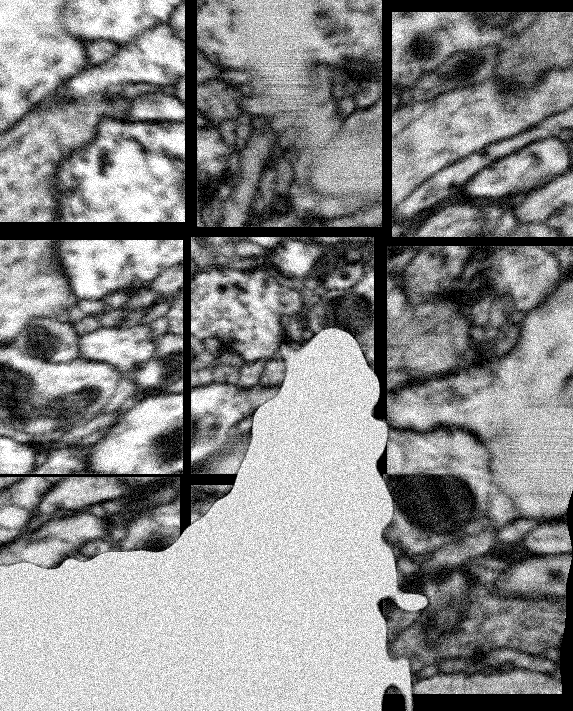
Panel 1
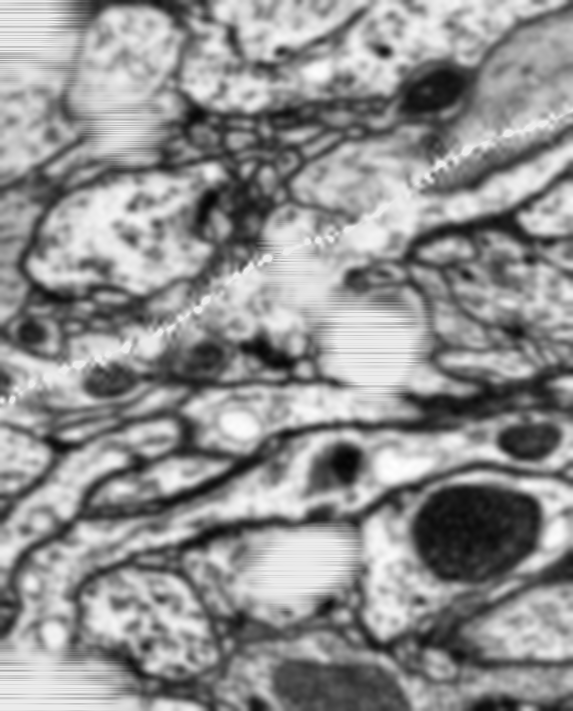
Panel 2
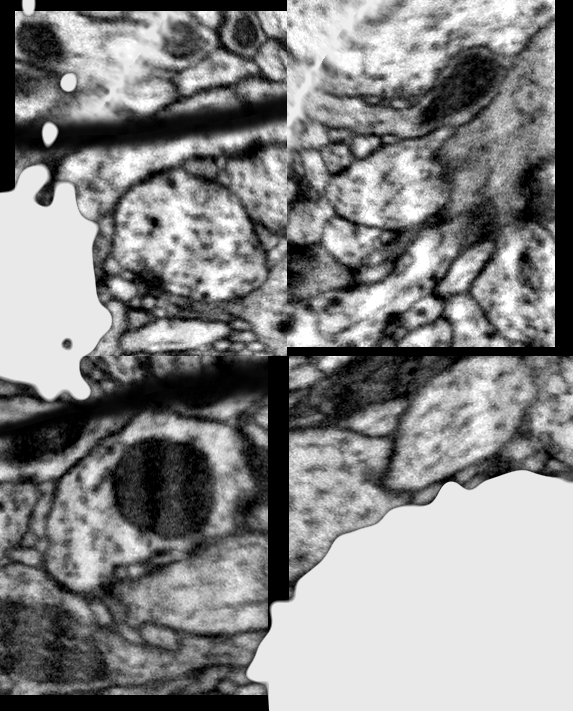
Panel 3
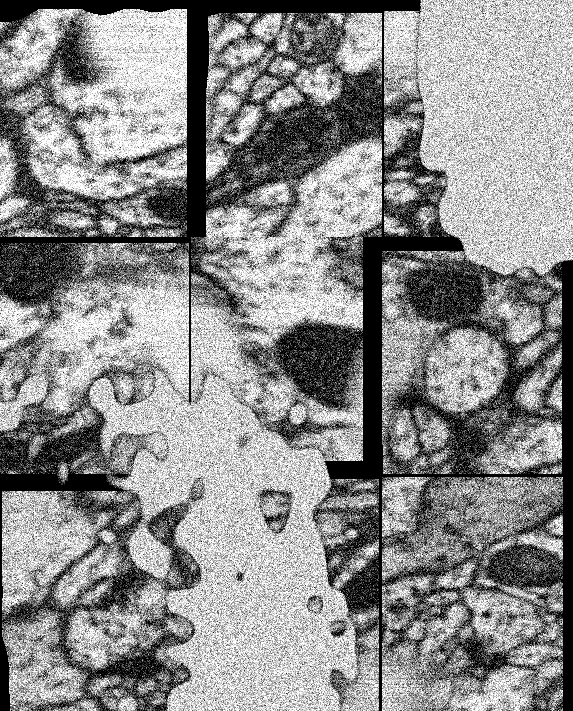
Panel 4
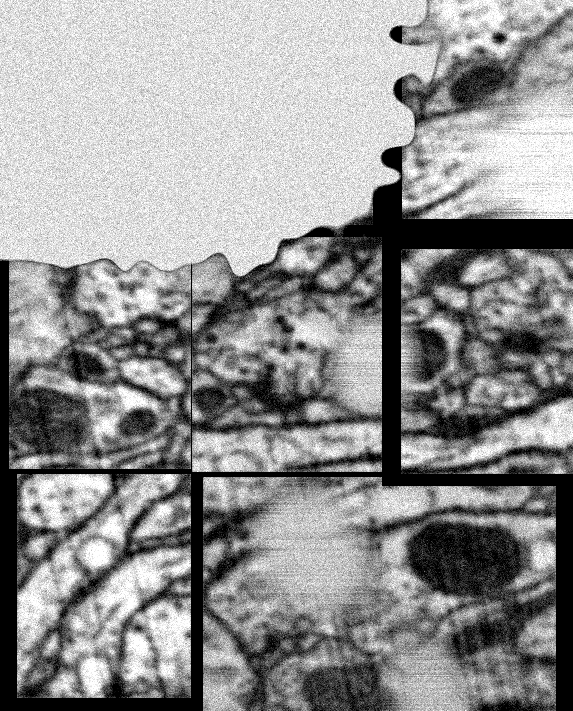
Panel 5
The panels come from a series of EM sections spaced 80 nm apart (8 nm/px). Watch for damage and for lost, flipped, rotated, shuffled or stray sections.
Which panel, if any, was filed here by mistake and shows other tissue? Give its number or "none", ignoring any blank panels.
none

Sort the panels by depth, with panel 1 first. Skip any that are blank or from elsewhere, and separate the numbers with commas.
1, 5, 2, 3, 4

